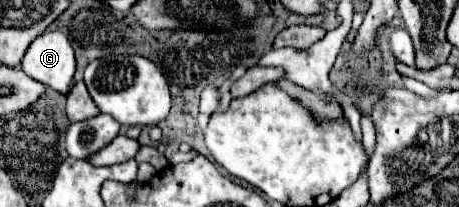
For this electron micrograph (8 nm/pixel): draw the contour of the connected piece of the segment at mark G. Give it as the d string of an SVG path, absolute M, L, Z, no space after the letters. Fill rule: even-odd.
M49 31L35 37L23 55L21 69L51 89L65 93L75 73L75 55L65 33Z

